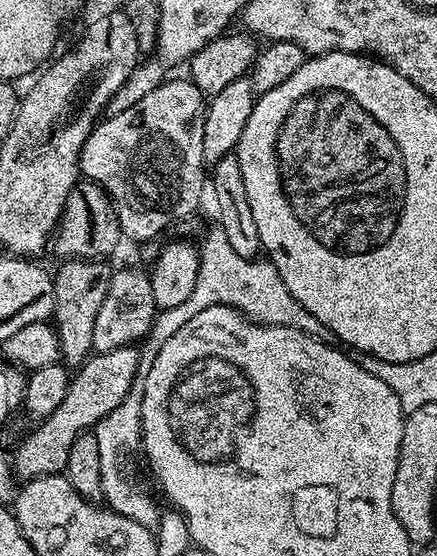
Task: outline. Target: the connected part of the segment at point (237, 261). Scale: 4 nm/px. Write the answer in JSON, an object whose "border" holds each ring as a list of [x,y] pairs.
{"border":[[[212,225],[208,231],[208,236],[204,239],[204,244],[201,242],[198,250],[200,253],[198,282],[194,285],[194,290],[190,292],[190,297],[186,297],[186,301],[182,301],[182,305],[174,305],[174,309],[166,309],[157,314],[156,320],[152,323],[151,331],[148,332],[142,343],[139,369],[141,376],[148,376],[150,367],[154,365],[154,357],[158,357],[158,349],[162,349],[162,345],[166,345],[166,341],[170,337],[174,337],[174,333],[178,333],[178,329],[182,329],[182,325],[186,325],[186,321],[190,321],[190,317],[194,317],[197,313],[202,313],[202,309],[210,309],[214,305],[234,307],[245,319],[251,319],[252,322],[260,323],[264,327],[298,329],[323,343],[333,342],[334,337],[330,333],[330,329],[326,329],[326,325],[322,325],[322,321],[318,321],[318,317],[314,317],[314,313],[310,313],[305,307],[298,305],[298,301],[294,301],[290,289],[286,289],[286,285],[274,264],[264,257],[247,259],[241,257],[239,253],[234,253],[234,248],[230,246],[226,233],[219,225]]]}

